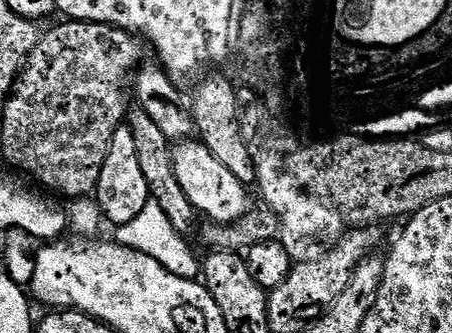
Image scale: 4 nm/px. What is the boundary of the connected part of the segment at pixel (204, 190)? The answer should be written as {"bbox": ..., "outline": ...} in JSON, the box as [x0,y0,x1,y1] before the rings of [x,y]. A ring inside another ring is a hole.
{"bbox":[172,139,251,226],"outline":[[[193,139],[180,142],[172,150],[172,165],[177,181],[194,210],[209,217],[210,222],[230,226],[246,214],[251,203],[247,199],[246,184],[239,182],[203,143]]]}

